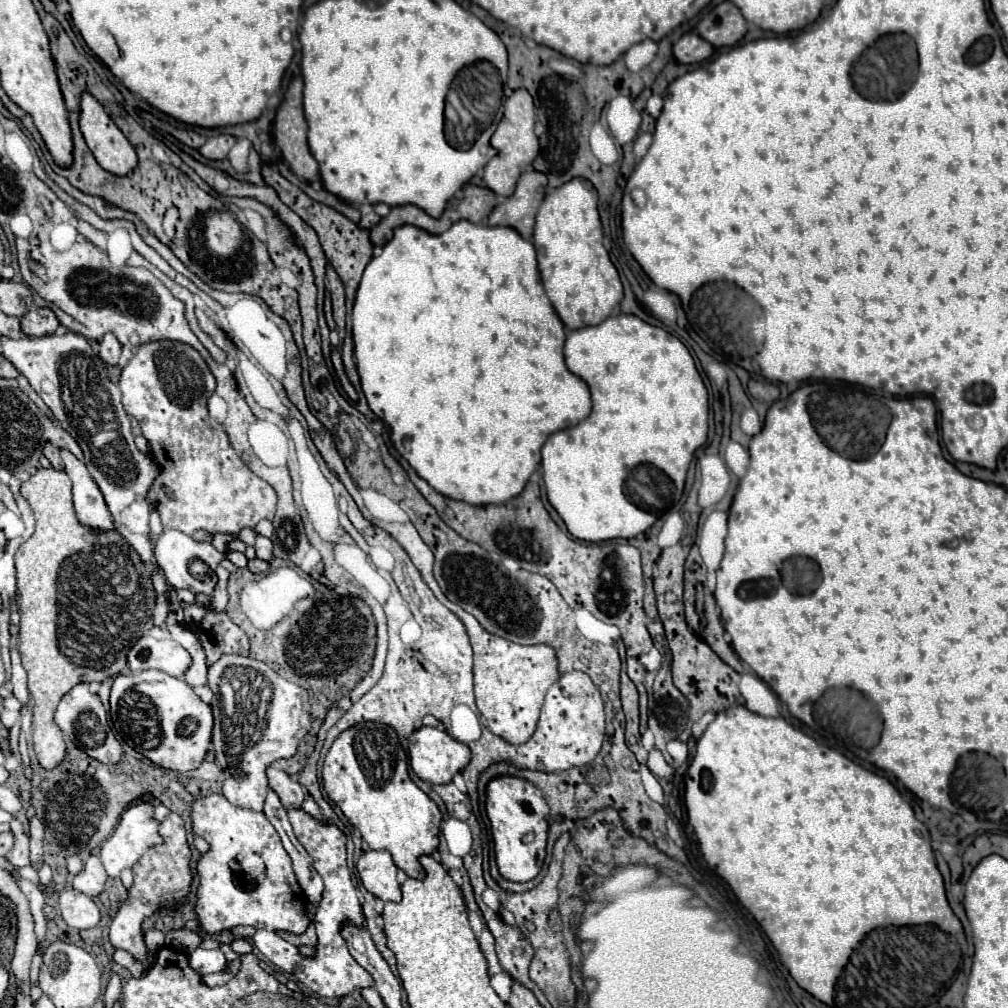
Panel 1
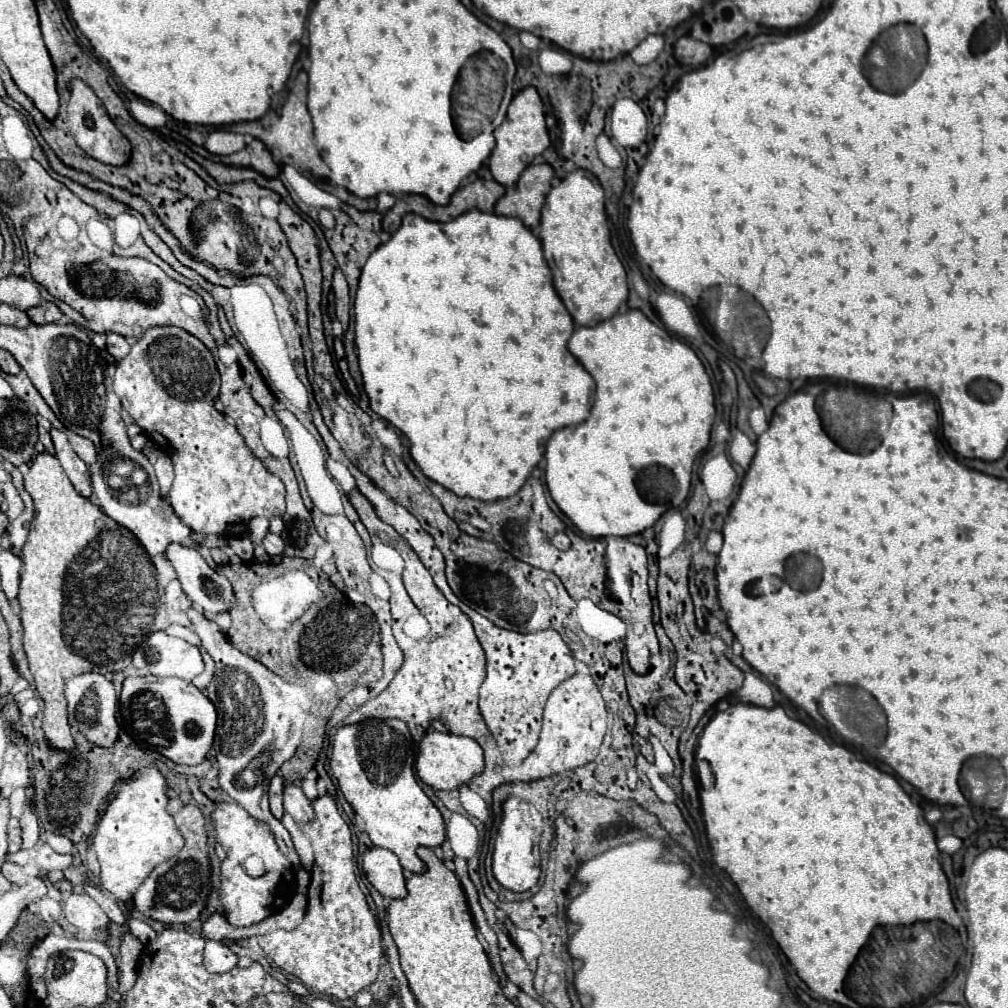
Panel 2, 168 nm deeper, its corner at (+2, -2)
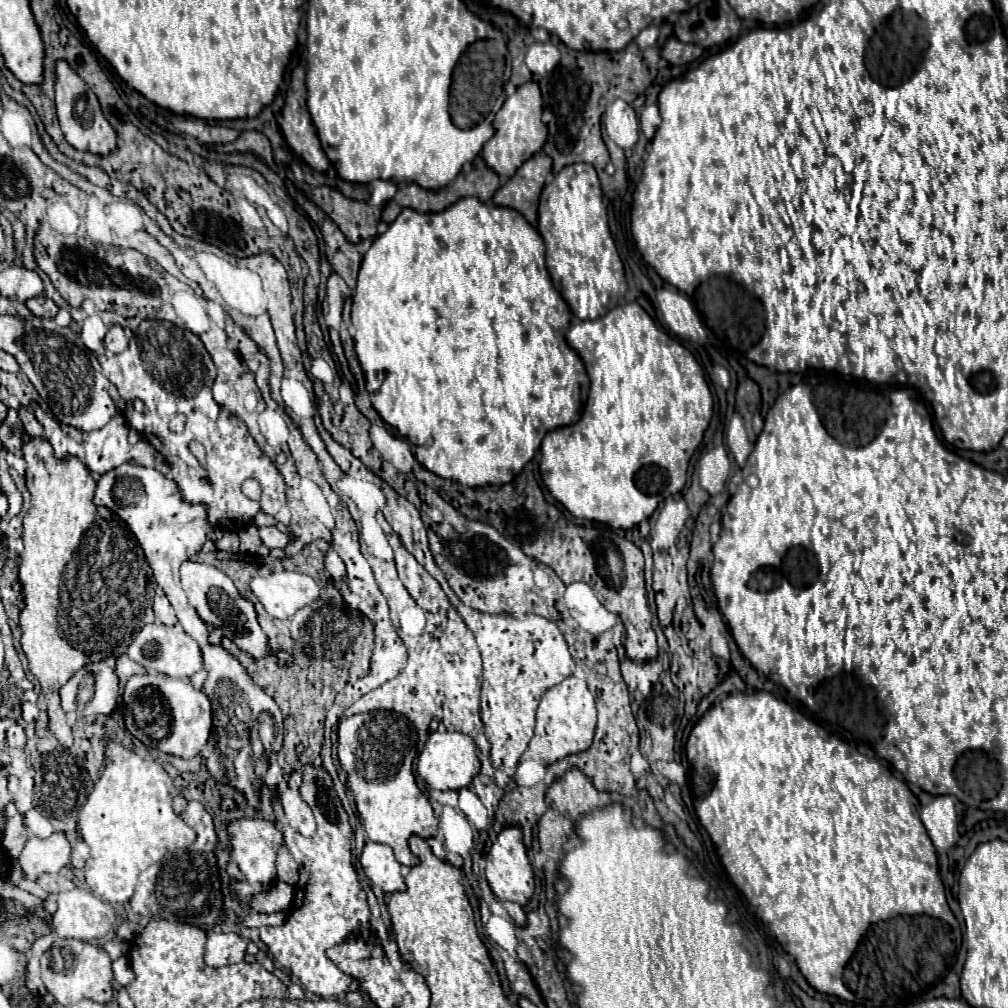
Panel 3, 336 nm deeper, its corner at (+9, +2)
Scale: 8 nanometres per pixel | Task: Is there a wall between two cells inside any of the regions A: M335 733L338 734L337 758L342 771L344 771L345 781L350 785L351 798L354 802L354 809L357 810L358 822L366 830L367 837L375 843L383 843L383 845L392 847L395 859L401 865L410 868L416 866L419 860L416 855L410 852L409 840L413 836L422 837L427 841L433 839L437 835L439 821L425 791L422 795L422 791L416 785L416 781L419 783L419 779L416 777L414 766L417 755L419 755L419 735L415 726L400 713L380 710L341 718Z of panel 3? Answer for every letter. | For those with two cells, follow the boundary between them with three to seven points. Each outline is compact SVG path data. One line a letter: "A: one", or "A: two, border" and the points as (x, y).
A: one

